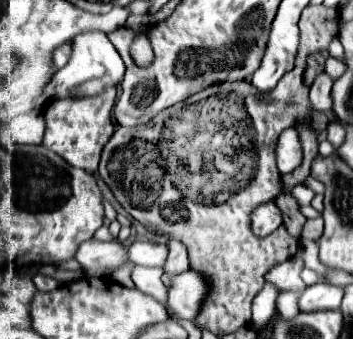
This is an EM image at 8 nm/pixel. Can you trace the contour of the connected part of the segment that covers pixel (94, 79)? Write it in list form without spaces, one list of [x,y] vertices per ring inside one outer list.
[[[84,31],[82,35],[76,35],[72,39],[72,55],[66,67],[62,67],[50,85],[44,87],[44,93],[38,97],[38,107],[42,107],[46,101],[54,97],[82,97],[82,95],[98,95],[106,91],[106,87],[120,83],[124,77],[124,61],[118,55],[118,51],[110,45],[108,37],[102,31]]]

